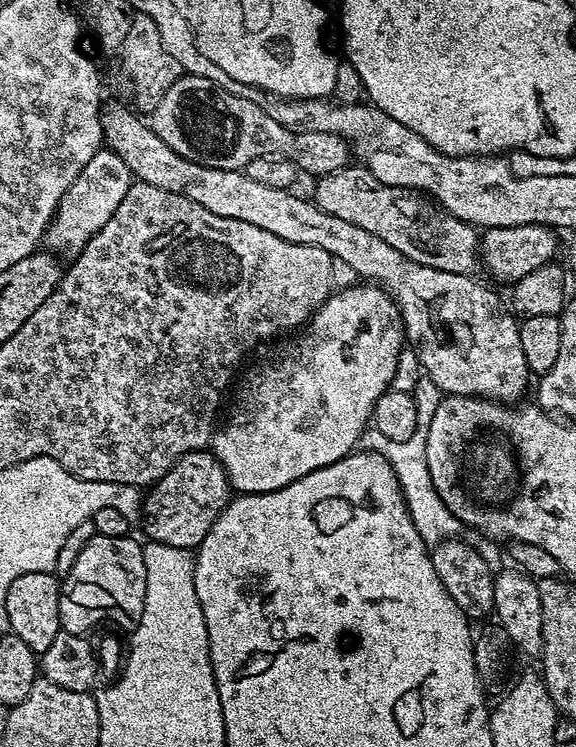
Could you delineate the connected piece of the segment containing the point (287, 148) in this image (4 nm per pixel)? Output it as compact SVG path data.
M181 74L174 86L162 94L162 102L158 102L150 114L150 126L154 134L158 134L158 138L170 146L170 150L174 150L174 154L182 154L182 158L190 162L218 170L242 170L259 156L278 156L290 160L301 173L309 172L312 178L330 176L333 172L341 172L343 168L349 167L350 145L341 136L325 132L292 132L286 126L274 122L267 107L259 108L254 101L248 99L247 95L236 96L206 78Z

